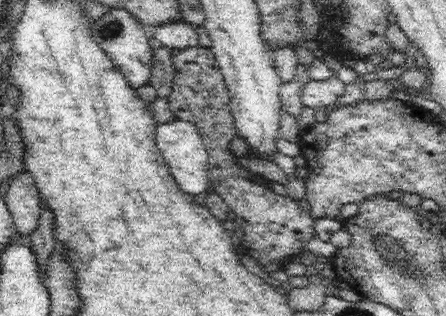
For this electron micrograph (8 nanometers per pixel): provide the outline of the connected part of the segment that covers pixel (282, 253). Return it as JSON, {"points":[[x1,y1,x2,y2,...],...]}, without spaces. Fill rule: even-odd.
{"points":[[192,46,185,48,172,48,171,58,174,66,174,83,168,100,170,109,180,121,191,121,198,128,206,146,209,159,209,181,213,185,214,191,228,204,230,212,236,215,236,222,244,229,242,244,249,249,248,255,258,259,261,267,266,271,283,270,286,263,294,257,299,256,300,252,308,245,312,237,316,236,315,221,311,214,298,207,295,200,287,196,280,196,272,192,266,185,262,186,260,181,264,177,250,172,240,165,238,157,230,152,230,141,237,137,236,126,231,112,231,101,229,92,223,79,223,74,219,68,219,63,215,58,214,52,209,47]]}

